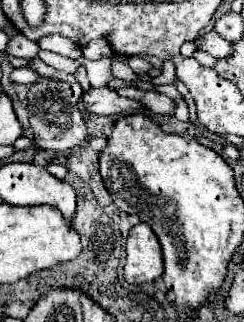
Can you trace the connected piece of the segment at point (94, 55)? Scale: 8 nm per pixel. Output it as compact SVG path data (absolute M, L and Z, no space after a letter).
M103 36L103 38L97 38L97 40L91 40L87 44L87 48L83 48L83 56L87 60L101 60L101 58L109 58L113 56L113 48L111 48L111 42Z

